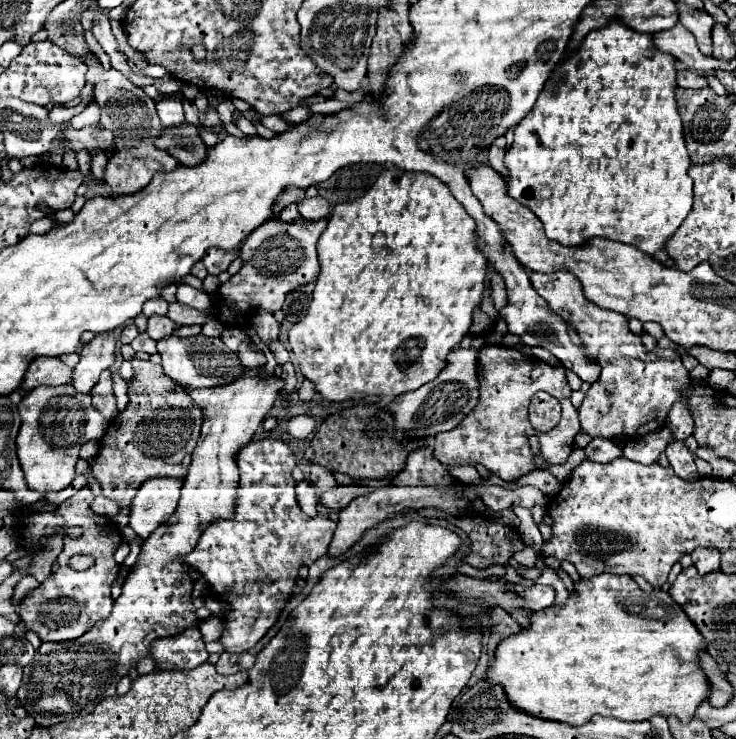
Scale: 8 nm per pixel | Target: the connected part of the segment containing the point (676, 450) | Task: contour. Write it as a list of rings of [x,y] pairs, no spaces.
[[[672,441],[666,449],[666,457],[668,457],[672,469],[684,481],[698,479],[698,471],[696,471],[696,465],[694,465],[694,455],[686,449],[686,445],[682,441]]]

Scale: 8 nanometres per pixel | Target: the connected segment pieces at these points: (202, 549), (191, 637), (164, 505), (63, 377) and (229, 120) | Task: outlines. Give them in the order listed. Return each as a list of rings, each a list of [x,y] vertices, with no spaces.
[[[252,439],[236,453],[236,465],[240,481],[234,517],[208,525],[194,551],[182,559],[208,581],[214,599],[230,607],[218,639],[228,653],[244,653],[264,637],[292,593],[298,569],[328,553],[336,529],[336,523],[326,515],[308,517],[300,509],[294,493],[296,481],[292,479],[296,457],[284,441]]]
[[[192,625],[192,629],[184,629],[184,633],[178,633],[176,637],[152,641],[150,657],[156,663],[156,669],[162,671],[186,671],[208,661],[204,641],[196,625]]]
[[[148,479],[144,485],[140,485],[128,515],[128,525],[142,537],[150,537],[156,527],[164,525],[168,521],[170,513],[178,505],[182,489],[182,479]]]
[[[36,357],[20,385],[20,391],[32,391],[34,387],[40,385],[64,385],[70,383],[72,379],[72,369],[66,367],[60,359],[56,357]]]
[[[229,99],[223,101],[218,105],[216,111],[218,112],[219,117],[222,117],[222,121],[224,121],[224,125],[226,125],[226,131],[232,133],[232,135],[236,135],[236,137],[242,137],[242,131],[233,123],[235,107],[232,101]]]

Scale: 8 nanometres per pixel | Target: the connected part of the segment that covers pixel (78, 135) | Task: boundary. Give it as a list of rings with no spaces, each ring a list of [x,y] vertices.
[[[72,125],[66,127],[66,137],[70,139],[70,145],[74,151],[86,147],[90,153],[100,147],[104,151],[112,151],[112,133],[102,129],[100,125],[94,125],[94,127],[84,127],[80,131],[72,129]]]

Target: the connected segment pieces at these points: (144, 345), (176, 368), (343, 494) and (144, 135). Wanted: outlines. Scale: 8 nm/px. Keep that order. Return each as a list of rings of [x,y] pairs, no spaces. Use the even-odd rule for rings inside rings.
[[[140,333],[132,343],[132,349],[134,351],[144,351],[144,353],[156,353],[156,341],[152,341],[150,337],[148,337],[148,333]]]
[[[194,335],[194,337],[164,337],[158,341],[158,353],[162,355],[162,367],[168,377],[172,377],[180,385],[188,387],[216,387],[226,385],[228,381],[236,381],[242,377],[242,365],[234,351],[226,349],[220,337],[206,337],[206,335]]]
[[[362,483],[336,485],[336,487],[330,487],[328,491],[322,493],[320,503],[322,503],[324,507],[328,507],[328,509],[344,509],[354,497],[366,495],[366,493],[370,493],[372,489],[376,489],[376,487],[368,487],[368,485],[362,485]]]
[[[158,125],[158,127],[150,127],[150,129],[138,127],[138,129],[130,129],[130,131],[124,131],[124,129],[114,131],[116,153],[112,153],[112,157],[108,159],[108,165],[104,169],[104,181],[112,187],[114,195],[136,193],[150,183],[154,173],[172,171],[178,165],[176,159],[166,149],[156,149],[156,145],[152,145],[152,141],[156,141],[156,137],[160,137],[160,129],[164,129],[164,127]]]

